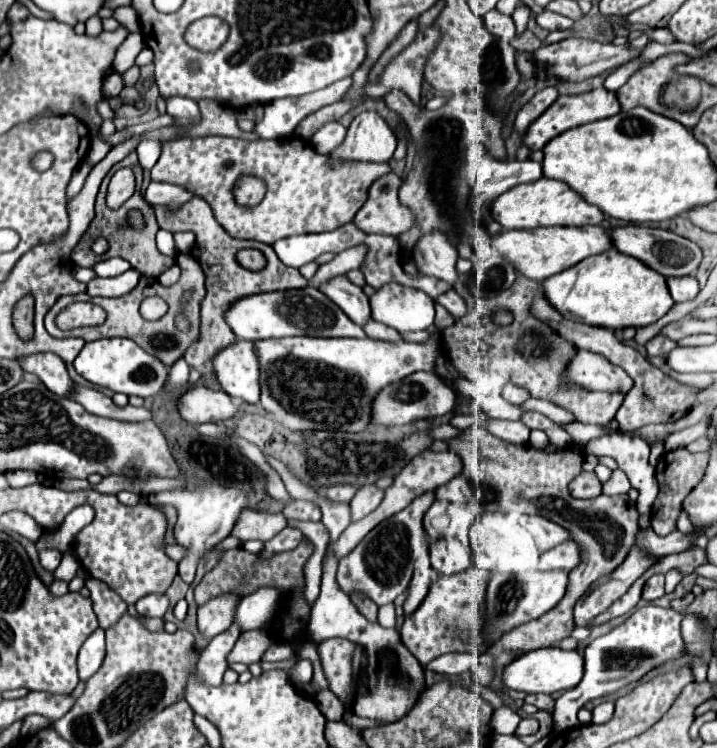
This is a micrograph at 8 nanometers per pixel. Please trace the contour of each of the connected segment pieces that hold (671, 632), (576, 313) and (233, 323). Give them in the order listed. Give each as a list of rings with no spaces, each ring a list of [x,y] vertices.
[[[649,604],[645,608],[637,608],[621,626],[617,626],[609,634],[589,642],[589,646],[585,648],[583,680],[579,682],[577,688],[563,692],[555,702],[555,714],[553,714],[555,728],[557,728],[555,732],[579,726],[577,712],[585,702],[589,702],[593,698],[601,698],[605,694],[619,690],[621,686],[641,680],[655,666],[681,656],[683,650],[685,650],[685,646],[683,646],[683,638],[679,632],[679,612],[675,612],[671,608],[665,610],[665,608],[659,608],[653,604]]]
[[[609,248],[599,256],[589,256],[587,260],[581,260],[579,264],[559,272],[557,276],[549,276],[543,282],[543,296],[555,306],[555,310],[571,320],[613,330],[653,324],[673,306],[665,276],[647,268],[637,258],[617,252],[615,248]]]
[[[313,286],[301,288],[301,290],[281,290],[281,292],[259,292],[257,296],[245,296],[243,300],[235,300],[231,308],[223,314],[229,328],[235,332],[241,340],[265,340],[265,338],[283,338],[283,336],[321,336],[321,338],[333,338],[333,336],[349,336],[349,338],[365,338],[365,332],[361,326],[351,322],[345,312],[333,304],[323,292],[319,292]]]

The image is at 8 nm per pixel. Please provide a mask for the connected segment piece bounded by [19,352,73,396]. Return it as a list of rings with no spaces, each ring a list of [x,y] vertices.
[[[43,352],[43,354],[33,354],[33,356],[23,356],[19,358],[19,364],[25,372],[33,372],[41,378],[41,382],[55,394],[67,396],[71,392],[71,378],[67,374],[67,368],[59,356]]]

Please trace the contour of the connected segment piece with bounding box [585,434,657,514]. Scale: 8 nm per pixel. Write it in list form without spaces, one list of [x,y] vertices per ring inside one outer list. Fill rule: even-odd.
[[[611,434],[593,438],[585,444],[587,454],[611,456],[617,460],[619,468],[631,480],[631,486],[639,492],[637,510],[639,514],[649,514],[653,500],[657,496],[655,468],[649,464],[649,446],[641,438]]]

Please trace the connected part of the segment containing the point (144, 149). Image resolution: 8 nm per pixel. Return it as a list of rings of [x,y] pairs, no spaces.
[[[141,140],[137,154],[141,166],[153,166],[159,158],[159,140]]]

